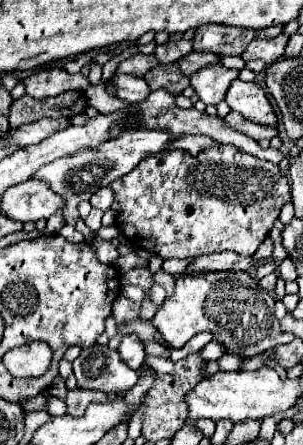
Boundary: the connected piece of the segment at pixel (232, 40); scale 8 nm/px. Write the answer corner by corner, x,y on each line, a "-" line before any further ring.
205,24
195,30
193,50
211,52
225,56
239,56
253,38
275,38
283,32
283,26
269,26
263,30
227,26
227,24

